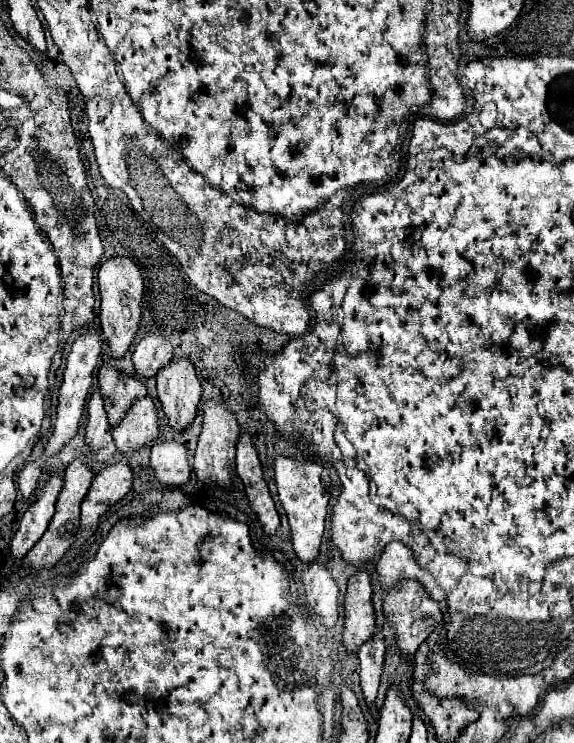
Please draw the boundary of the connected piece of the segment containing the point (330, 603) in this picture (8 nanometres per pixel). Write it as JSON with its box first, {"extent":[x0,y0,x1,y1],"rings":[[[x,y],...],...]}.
{"extent":[301,562,339,628],"rings":[[[319,562],[309,566],[301,582],[305,586],[305,602],[315,610],[315,614],[321,618],[321,624],[325,628],[335,626],[337,622],[337,598],[339,598],[339,588],[337,582],[331,578],[327,568]]]}

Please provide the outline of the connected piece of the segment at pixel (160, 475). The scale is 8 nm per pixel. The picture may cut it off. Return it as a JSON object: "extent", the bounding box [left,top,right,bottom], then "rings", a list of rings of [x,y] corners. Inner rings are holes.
{"extent":[149,442,191,488],"rings":[[[157,442],[151,448],[149,468],[153,470],[153,476],[159,484],[177,488],[191,476],[189,452],[179,442]]]}

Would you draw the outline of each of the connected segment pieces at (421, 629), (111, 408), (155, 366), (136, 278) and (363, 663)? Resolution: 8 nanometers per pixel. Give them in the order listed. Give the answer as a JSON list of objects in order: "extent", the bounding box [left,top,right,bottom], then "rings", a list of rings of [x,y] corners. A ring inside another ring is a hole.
[{"extent":[383,580,443,664],"rings":[[[405,580],[399,582],[395,592],[389,592],[383,600],[383,614],[387,616],[387,622],[395,628],[395,638],[397,638],[397,646],[401,650],[401,658],[409,664],[411,658],[415,656],[417,648],[421,646],[421,642],[427,640],[427,636],[441,624],[443,614],[437,606],[437,602],[433,602],[429,598],[429,594],[423,590],[421,584],[417,584],[415,580]]]},{"extent":[97,366,147,426],"rings":[[[103,366],[97,378],[111,426],[117,426],[121,416],[125,416],[125,410],[129,410],[137,398],[147,396],[147,388],[141,380],[125,376],[113,366]]]},{"extent":[131,332,173,378],"rings":[[[149,332],[135,346],[131,360],[139,376],[153,378],[161,370],[161,366],[167,366],[171,362],[171,356],[173,356],[173,348],[169,340],[165,340],[161,332]]]},{"extent":[99,258,143,360],"rings":[[[111,258],[105,260],[99,268],[99,290],[101,290],[101,306],[99,306],[99,320],[101,330],[107,342],[107,352],[111,358],[119,360],[129,350],[139,318],[141,318],[141,298],[143,298],[143,278],[137,264],[131,258]]]},{"extent":[359,636,385,720],"rings":[[[375,636],[373,640],[365,642],[359,650],[359,678],[361,678],[361,690],[367,702],[367,708],[371,712],[371,716],[377,720],[379,712],[375,708],[375,698],[377,698],[377,690],[379,690],[379,676],[383,670],[383,654],[385,654],[385,644],[381,636]]]}]

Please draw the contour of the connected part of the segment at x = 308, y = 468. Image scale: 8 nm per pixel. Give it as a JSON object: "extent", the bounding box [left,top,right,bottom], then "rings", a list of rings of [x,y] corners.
{"extent":[275,458,329,562],"rings":[[[277,458],[275,480],[279,488],[279,500],[289,518],[293,550],[301,562],[313,562],[319,556],[319,546],[325,530],[325,518],[329,506],[329,472],[325,466],[315,464],[313,460],[307,458],[303,460]]]}

